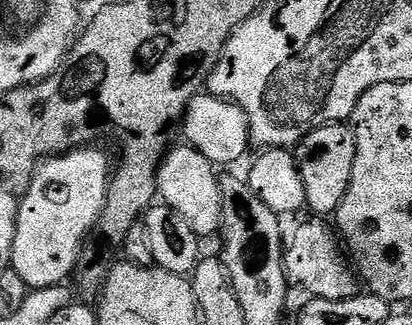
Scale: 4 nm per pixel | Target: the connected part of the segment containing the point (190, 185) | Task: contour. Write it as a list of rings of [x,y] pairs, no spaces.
[[[180,144],[179,147],[168,149],[157,167],[157,194],[169,207],[173,208],[193,228],[200,239],[207,240],[210,234],[220,233],[221,192],[219,191],[220,175],[201,152],[192,146]]]

